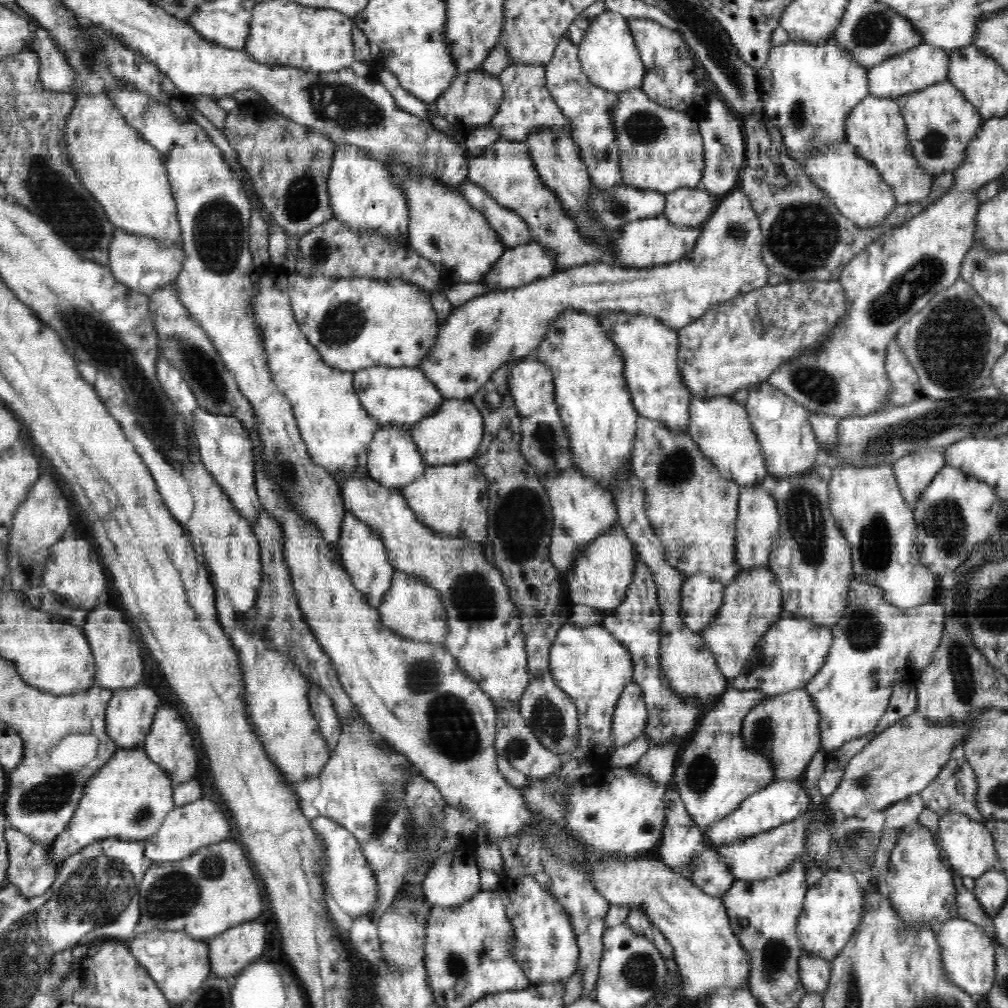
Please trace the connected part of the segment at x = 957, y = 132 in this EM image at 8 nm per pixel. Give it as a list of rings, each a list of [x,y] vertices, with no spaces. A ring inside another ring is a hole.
[[[947,79],[896,100],[906,123],[913,155],[920,166],[934,176],[954,172],[966,158],[968,143],[975,138],[984,121],[976,107]]]

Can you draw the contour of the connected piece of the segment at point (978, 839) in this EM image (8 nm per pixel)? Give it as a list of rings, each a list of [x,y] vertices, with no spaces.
[[[948,809],[939,819],[938,839],[954,872],[962,877],[970,876],[970,878],[976,879],[998,864],[995,841],[992,839],[991,833],[988,832],[982,821],[972,819],[968,813],[959,812],[958,809]]]

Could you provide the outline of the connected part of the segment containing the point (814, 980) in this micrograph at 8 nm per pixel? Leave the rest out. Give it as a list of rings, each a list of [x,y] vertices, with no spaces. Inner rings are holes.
[[[803,947],[797,956],[797,974],[806,991],[815,991],[824,994],[829,986],[831,961],[824,960],[819,953],[808,952]]]

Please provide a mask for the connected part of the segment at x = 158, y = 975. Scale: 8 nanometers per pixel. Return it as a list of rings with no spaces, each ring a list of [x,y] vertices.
[[[142,928],[134,932],[129,944],[132,954],[152,976],[167,1001],[182,1004],[211,974],[210,945],[180,929]]]

